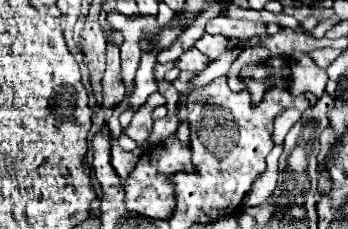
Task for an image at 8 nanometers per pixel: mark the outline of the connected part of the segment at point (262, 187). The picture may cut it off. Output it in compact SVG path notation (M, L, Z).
M274 143L274 149L268 155L268 167L266 167L266 171L254 181L250 193L246 195L248 205L264 203L274 193L276 179L278 179L278 157L280 157L280 153L282 153L282 145Z

